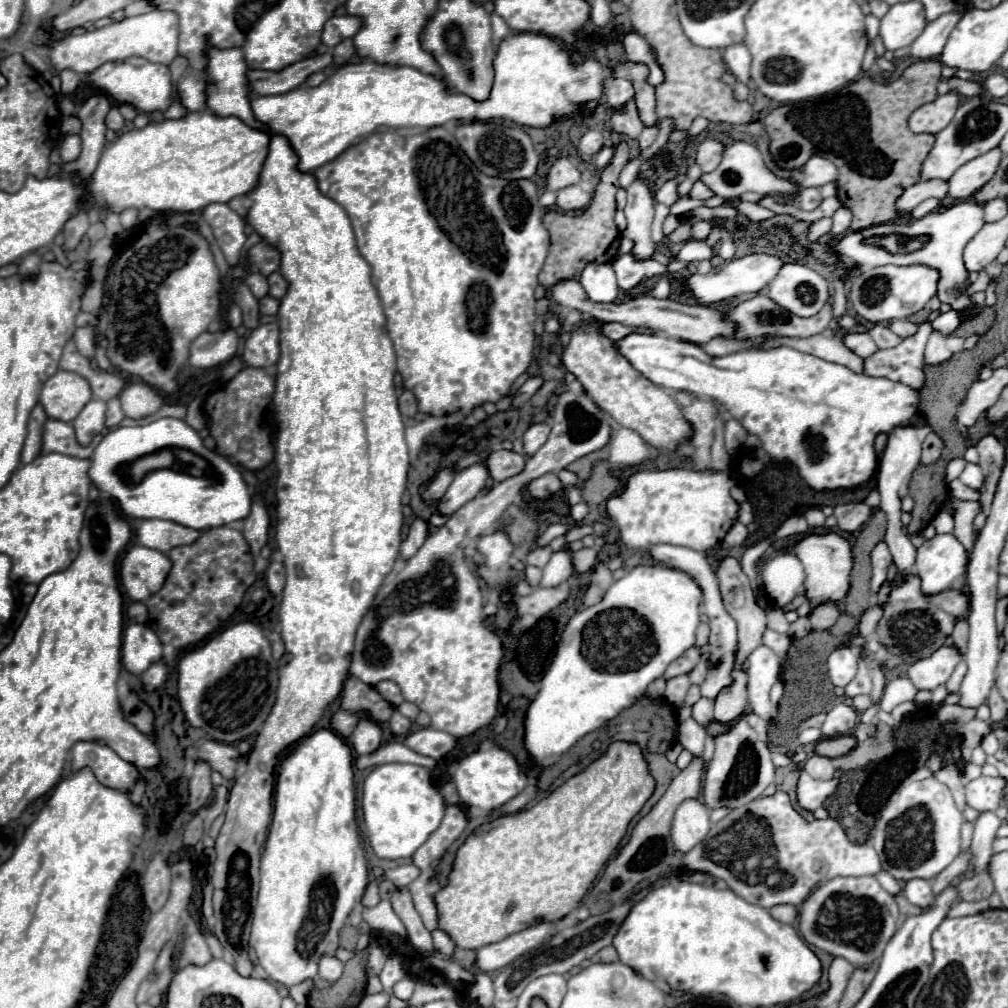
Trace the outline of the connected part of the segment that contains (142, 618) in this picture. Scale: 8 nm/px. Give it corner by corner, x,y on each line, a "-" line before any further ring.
131,602
127,608
127,620
131,622
147,622
147,608
143,602

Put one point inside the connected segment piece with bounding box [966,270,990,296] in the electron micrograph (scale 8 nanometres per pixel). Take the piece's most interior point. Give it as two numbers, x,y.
981,284

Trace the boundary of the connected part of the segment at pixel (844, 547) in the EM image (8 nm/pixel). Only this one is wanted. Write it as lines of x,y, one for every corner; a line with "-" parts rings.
825,534
825,536
805,536
797,546
789,550
791,554
799,556
803,562
807,580
805,580
805,594
811,600
811,606
817,606
821,602
837,602
845,598
849,590
849,572
853,568
853,556
851,556
851,544
841,538
839,534

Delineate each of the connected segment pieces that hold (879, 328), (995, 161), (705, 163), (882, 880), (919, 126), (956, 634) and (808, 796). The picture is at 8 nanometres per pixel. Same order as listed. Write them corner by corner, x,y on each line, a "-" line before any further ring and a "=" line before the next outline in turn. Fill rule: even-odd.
875,324
871,330
869,330
869,336
875,340
875,344
879,346
879,348
893,348
893,346
897,346
899,342
901,342
901,338
899,336
895,336
887,326
883,326
883,324
=
993,148
987,154
963,164
949,180
949,196
955,200
965,200
975,194
991,180
991,176
995,176
1001,158
1003,152
999,152
999,148
=
703,140
697,148
697,156
699,160
695,160
701,168
709,168
713,164
719,164
721,162
721,152
723,152
723,146
715,140
=
879,872
875,878
879,880
879,884
881,884
887,892
891,892
891,894
899,894
899,892
901,892
899,882
897,882
891,874
887,874
887,872
=
949,92
943,96
937,96
933,102
919,106
911,118
909,118
909,130
911,132
927,132
927,134
937,134
941,132
951,118
955,116
955,110
959,106
959,96
=
959,618
955,628
953,628
953,644
965,654
965,646
967,646
967,632
969,632
969,624
967,624
967,618
=
835,770
835,776
831,780
815,780
803,772
799,778
799,786
797,786
799,804
807,810
819,808
835,792
835,788
841,782
841,776
843,776
843,772

